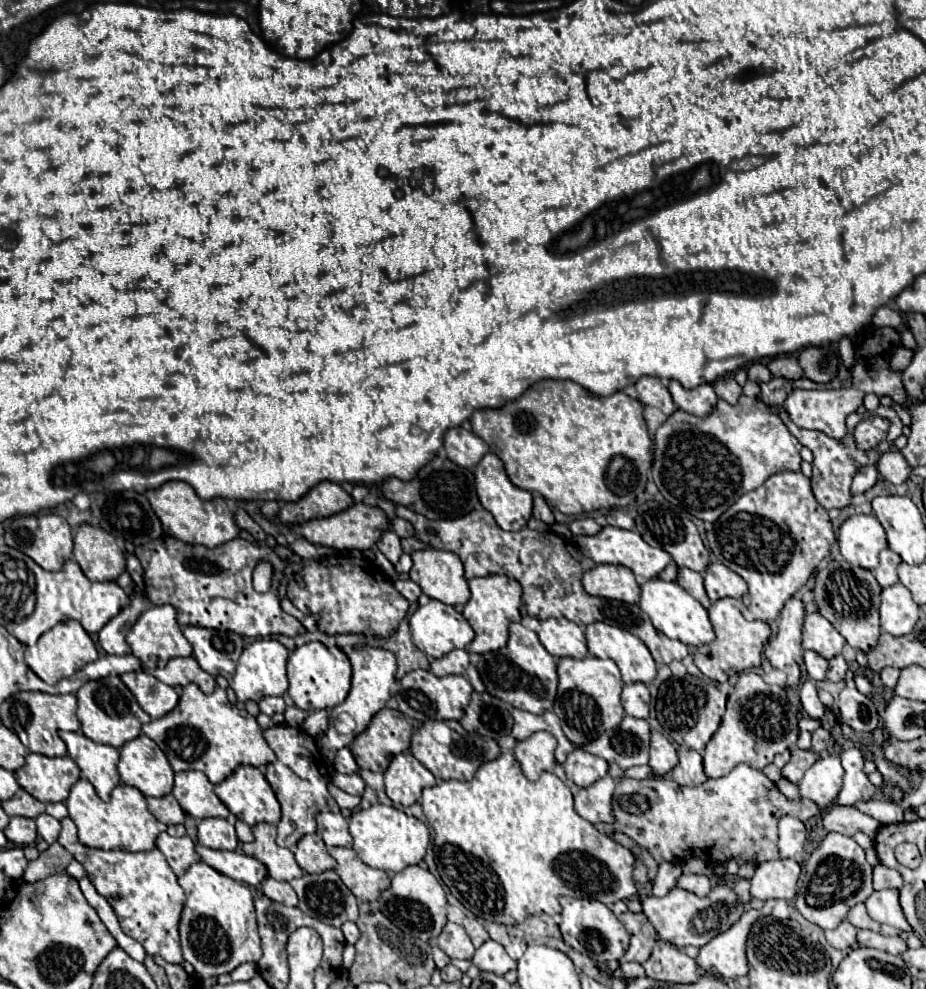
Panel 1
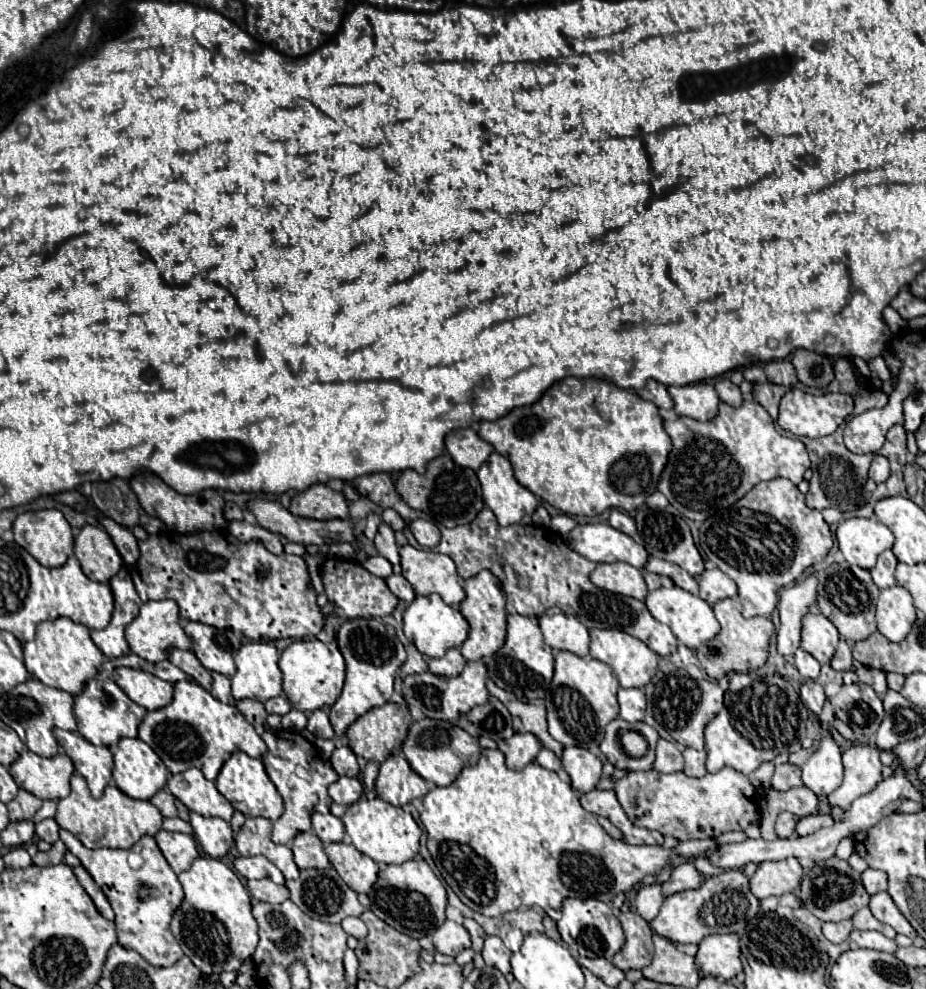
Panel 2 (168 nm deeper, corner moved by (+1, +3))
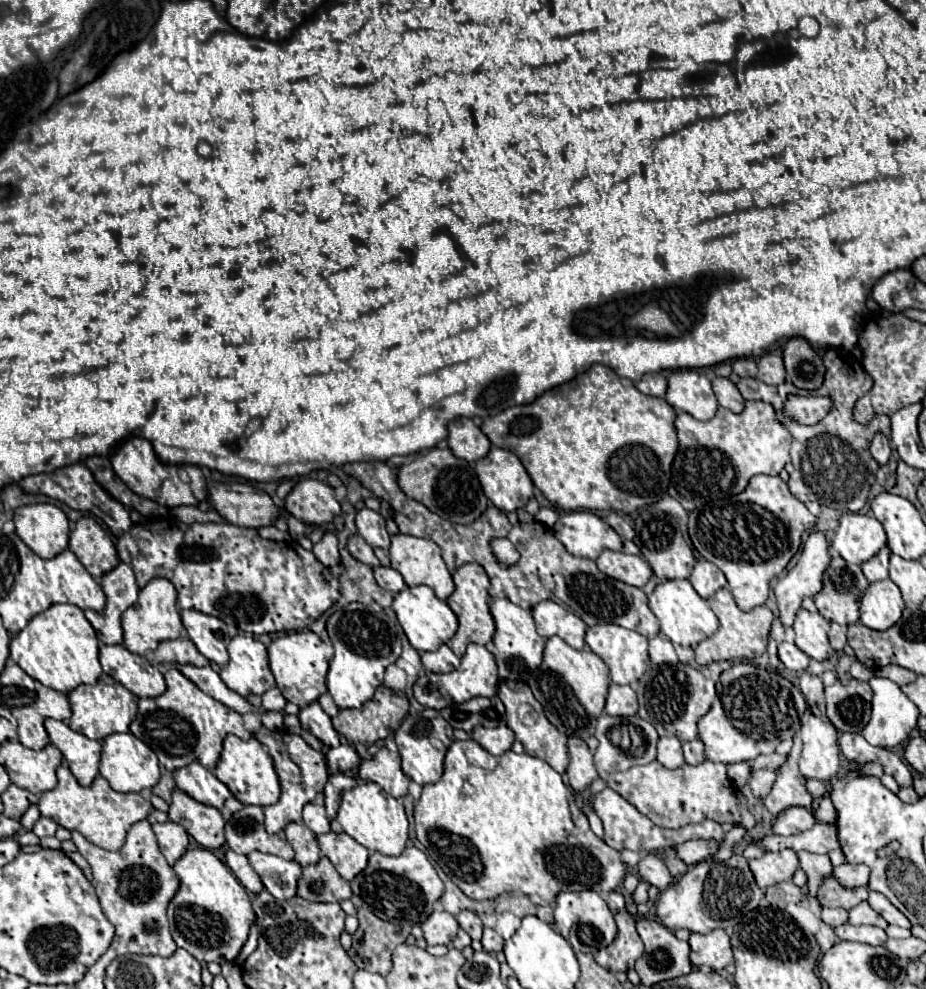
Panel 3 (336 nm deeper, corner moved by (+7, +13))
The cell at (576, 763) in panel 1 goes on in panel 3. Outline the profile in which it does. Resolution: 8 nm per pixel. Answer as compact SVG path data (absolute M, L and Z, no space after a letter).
M569 737L567 747L569 747L569 767L567 767L569 785L573 787L573 791L581 793L597 777L593 753L589 751L587 743L579 737Z

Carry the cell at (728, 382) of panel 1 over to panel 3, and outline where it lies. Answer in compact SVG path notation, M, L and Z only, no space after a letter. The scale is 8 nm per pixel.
M715 377L713 379L713 391L715 391L715 397L717 397L717 401L719 401L721 407L727 407L727 409L731 409L735 413L743 409L745 399L741 397L737 385L731 379L727 379L727 377Z

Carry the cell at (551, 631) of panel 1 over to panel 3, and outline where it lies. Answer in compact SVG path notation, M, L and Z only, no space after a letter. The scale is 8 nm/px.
M541 601L533 607L533 619L537 625L537 633L545 639L557 635L573 649L585 647L585 629L587 625L573 615L565 605L555 601Z

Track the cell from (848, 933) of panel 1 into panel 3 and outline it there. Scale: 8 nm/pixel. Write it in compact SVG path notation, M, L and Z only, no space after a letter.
M823 909L821 919L831 927L839 927L847 921L847 911L845 909Z

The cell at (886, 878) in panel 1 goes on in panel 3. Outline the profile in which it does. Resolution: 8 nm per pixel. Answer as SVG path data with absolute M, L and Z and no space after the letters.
M845 863L845 865L839 865L839 867L833 867L833 875L845 887L867 887L871 869L867 865L851 865L851 863Z

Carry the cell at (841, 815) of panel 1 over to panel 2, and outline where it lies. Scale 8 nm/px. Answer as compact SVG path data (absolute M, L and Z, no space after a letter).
M807 815L807 817L801 817L801 819L797 821L795 833L801 835L801 837L805 837L805 835L815 833L815 831L821 829L821 827L831 827L831 823L833 823L831 815Z

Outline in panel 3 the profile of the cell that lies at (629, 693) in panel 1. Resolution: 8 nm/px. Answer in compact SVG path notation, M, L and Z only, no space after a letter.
M609 685L609 697L605 703L605 713L609 715L619 715L619 717L627 717L627 715L637 715L637 693L631 687L623 687L623 685Z

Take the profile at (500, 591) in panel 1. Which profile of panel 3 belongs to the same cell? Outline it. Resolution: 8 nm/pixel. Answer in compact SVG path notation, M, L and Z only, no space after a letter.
M477 563L471 565L463 565L453 573L453 581L455 581L455 591L451 593L451 597L447 599L449 607L455 611L457 619L459 619L459 629L457 633L449 639L449 647L453 649L453 653L457 653L459 657L465 653L469 643L477 643L477 645L487 645L493 639L495 633L495 621L489 609L489 577L485 573L485 569Z

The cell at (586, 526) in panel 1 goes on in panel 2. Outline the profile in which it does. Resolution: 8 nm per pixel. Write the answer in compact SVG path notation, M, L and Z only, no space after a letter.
M555 515L551 519L551 529L557 531L559 535L567 535L567 531L571 531L575 525L577 523L571 517L567 517L567 515Z

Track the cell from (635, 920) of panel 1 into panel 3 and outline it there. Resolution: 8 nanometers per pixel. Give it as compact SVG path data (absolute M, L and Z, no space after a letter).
M617 911L615 921L619 933L609 947L595 953L595 961L609 971L627 971L633 969L635 961L643 955L645 949L635 929L635 915L631 915L629 911Z

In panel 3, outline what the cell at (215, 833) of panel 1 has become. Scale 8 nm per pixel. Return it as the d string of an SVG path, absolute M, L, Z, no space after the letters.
M179 789L173 793L169 819L185 827L185 831L205 849L217 849L225 845L225 819L219 809L203 805Z

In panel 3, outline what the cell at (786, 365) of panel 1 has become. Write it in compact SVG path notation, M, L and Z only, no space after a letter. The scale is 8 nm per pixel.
M767 353L757 361L759 367L759 379L767 385L781 385L785 381L785 365L783 365L783 357Z

